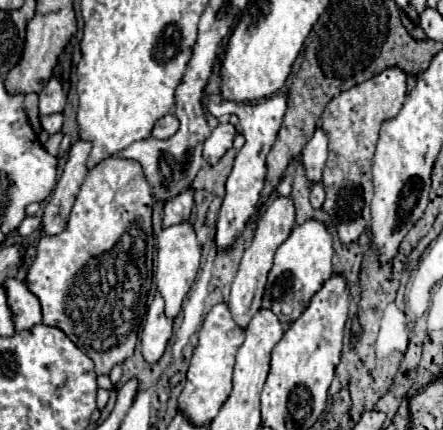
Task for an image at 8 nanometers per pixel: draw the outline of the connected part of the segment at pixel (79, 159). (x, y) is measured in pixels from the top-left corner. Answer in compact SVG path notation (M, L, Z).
M77 140L69 148L67 164L63 168L63 174L51 194L51 200L47 202L43 210L43 230L45 234L59 234L69 218L71 206L75 202L75 196L81 188L81 182L87 172L87 156L91 150L89 140Z

